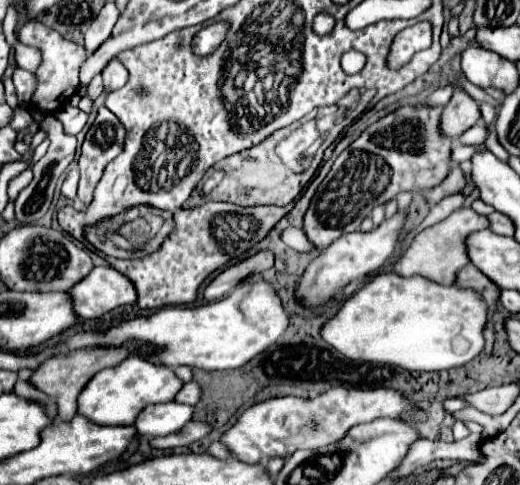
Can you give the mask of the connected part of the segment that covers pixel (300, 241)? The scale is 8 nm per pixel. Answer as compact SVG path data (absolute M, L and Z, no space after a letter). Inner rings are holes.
M297 227L283 229L281 231L281 241L285 245L289 245L291 249L295 249L295 251L311 251L313 249L313 245L307 241L305 233L301 229L297 229Z

